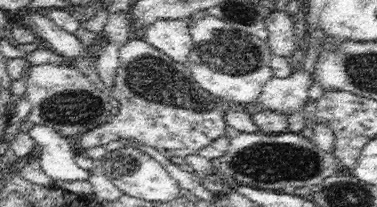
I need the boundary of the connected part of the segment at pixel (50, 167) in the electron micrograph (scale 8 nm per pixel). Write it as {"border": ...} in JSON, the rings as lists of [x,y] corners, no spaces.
{"border":[[[35,124],[28,135],[42,146],[37,157],[48,176],[68,182],[89,180],[91,171],[81,169],[74,161],[77,151],[72,140],[42,124]]]}

